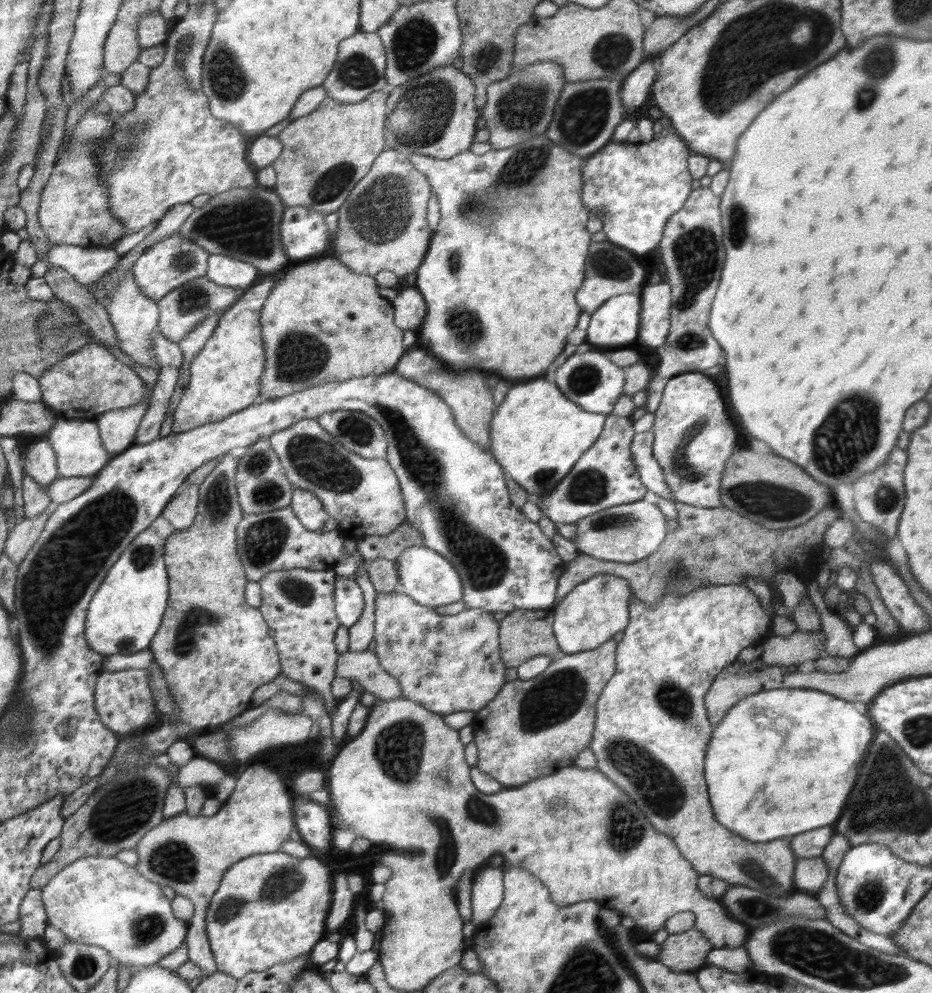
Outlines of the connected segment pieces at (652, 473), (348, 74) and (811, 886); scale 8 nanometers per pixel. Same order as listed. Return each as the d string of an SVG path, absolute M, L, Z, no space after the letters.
M651 430L635 434L631 442L634 464L636 465L640 480L647 490L654 492L654 494L662 498L671 498L671 500L676 502L678 500L671 496L671 490L666 484L662 467L654 456L653 440L654 435Z
M358 31L358 34L340 42L334 66L321 86L328 97L338 99L341 103L360 102L378 90L388 89L385 66L386 55L381 38L375 32Z
M820 856L812 859L801 859L795 864L793 881L795 888L816 896L826 882L829 870L825 860Z

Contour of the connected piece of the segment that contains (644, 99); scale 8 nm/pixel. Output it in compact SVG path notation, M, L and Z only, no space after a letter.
M642 61L627 77L622 78L621 101L624 108L634 109L643 104L649 105L656 76L654 64L651 61Z

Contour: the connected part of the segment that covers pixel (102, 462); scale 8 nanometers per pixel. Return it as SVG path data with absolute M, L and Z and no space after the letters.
M59 418L57 424L48 433L48 441L51 443L57 455L57 467L60 476L90 477L95 476L105 468L112 460L104 448L99 429L94 420Z

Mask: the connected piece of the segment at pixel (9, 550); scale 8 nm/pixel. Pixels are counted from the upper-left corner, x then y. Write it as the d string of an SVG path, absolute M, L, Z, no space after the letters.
M50 501L48 508L34 518L20 517L13 531L8 536L5 553L12 562L20 564L28 551L34 546L37 538L41 535L48 517L56 510L57 502Z

